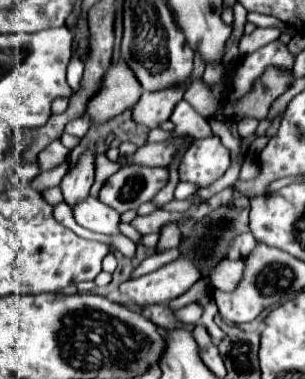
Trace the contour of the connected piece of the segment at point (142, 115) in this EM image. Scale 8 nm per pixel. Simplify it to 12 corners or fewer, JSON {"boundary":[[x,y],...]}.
{"boundary":[[144,91],[132,119],[148,129],[170,119],[182,95]]}

